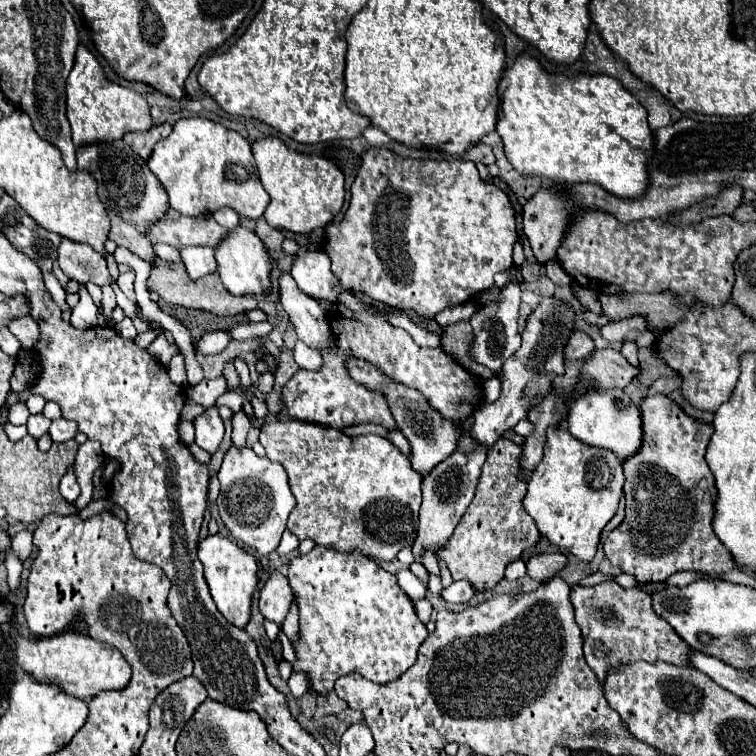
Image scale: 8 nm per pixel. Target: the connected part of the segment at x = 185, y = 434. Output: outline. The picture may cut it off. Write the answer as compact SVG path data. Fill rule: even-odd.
M182 420L178 426L178 432L184 444L194 444L195 430L192 422Z

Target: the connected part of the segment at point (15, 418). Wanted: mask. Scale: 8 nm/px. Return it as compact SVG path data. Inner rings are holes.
M18 402L18 404L12 404L12 406L10 406L10 416L8 416L8 422L10 422L10 424L26 424L28 416L30 416L30 412L28 412L26 404Z

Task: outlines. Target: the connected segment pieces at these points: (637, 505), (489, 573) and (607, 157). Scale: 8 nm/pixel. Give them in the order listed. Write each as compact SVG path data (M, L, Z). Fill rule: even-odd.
M666 394L646 396L640 402L642 412L642 446L636 454L622 462L626 484L624 484L624 498L626 498L626 518L624 522L608 534L604 542L604 554L612 562L612 566L620 568L626 574L632 574L640 584L646 582L666 582L668 576L694 570L694 572L710 572L710 574L724 574L736 570L736 562L732 554L724 548L712 528L712 520L716 514L716 486L714 476L706 464L706 448L714 434L714 426L700 422L688 416L672 398Z
M498 438L496 444L488 446L480 486L477 486L474 498L452 538L438 554L438 558L446 560L454 580L468 580L478 592L494 588L504 578L504 568L540 540L540 532L522 508L528 482L520 466L522 452L522 446L506 438Z
M518 56L516 64L512 68L508 68L500 80L500 120L496 126L496 132L500 134L502 142L504 142L504 152L510 160L510 164L522 174L522 176L538 176L542 180L548 182L558 182L558 184L574 184L574 182L592 182L602 186L606 192L618 196L618 198L630 198L636 200L640 196L646 194L648 186L650 186L650 176L648 176L648 164L654 156L656 150L656 138L654 132L648 126L648 110L636 100L634 94L630 94L616 78L612 76L576 76L576 78L564 78L564 76L554 76L554 74L546 74L540 64L530 58L530 56Z

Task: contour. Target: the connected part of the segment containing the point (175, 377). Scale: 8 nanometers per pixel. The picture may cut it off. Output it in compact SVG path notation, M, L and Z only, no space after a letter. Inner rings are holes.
M178 352L178 354L174 354L174 356L172 356L172 360L168 362L166 370L168 370L168 374L170 374L172 382L176 382L176 384L178 384L178 386L182 386L182 388L186 388L186 386L188 386L186 364L184 364L184 356L182 356L182 352Z

